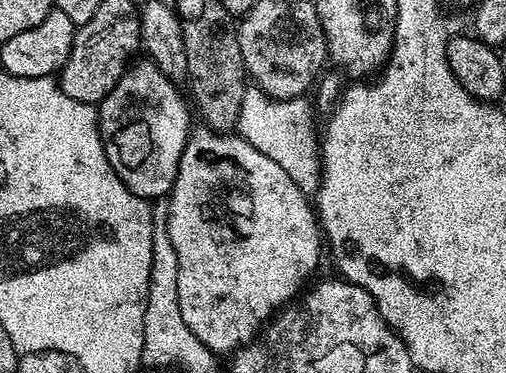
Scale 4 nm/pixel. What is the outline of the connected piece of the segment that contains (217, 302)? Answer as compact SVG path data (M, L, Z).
M205 124L191 129L168 197L167 232L178 261L180 313L188 328L215 355L233 355L255 341L271 315L281 311L289 303L286 301L311 281L310 273L317 268L318 257L324 254L315 207L276 160L256 152L237 133L211 130Z

